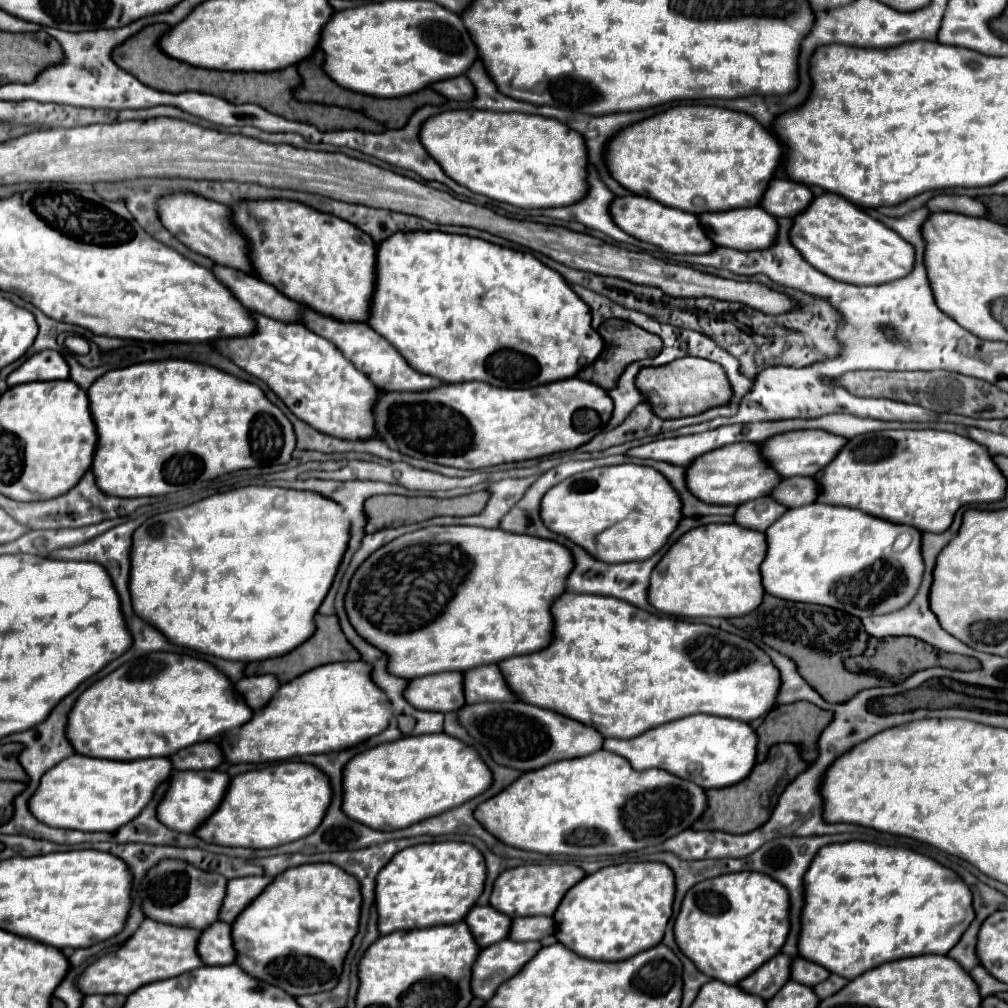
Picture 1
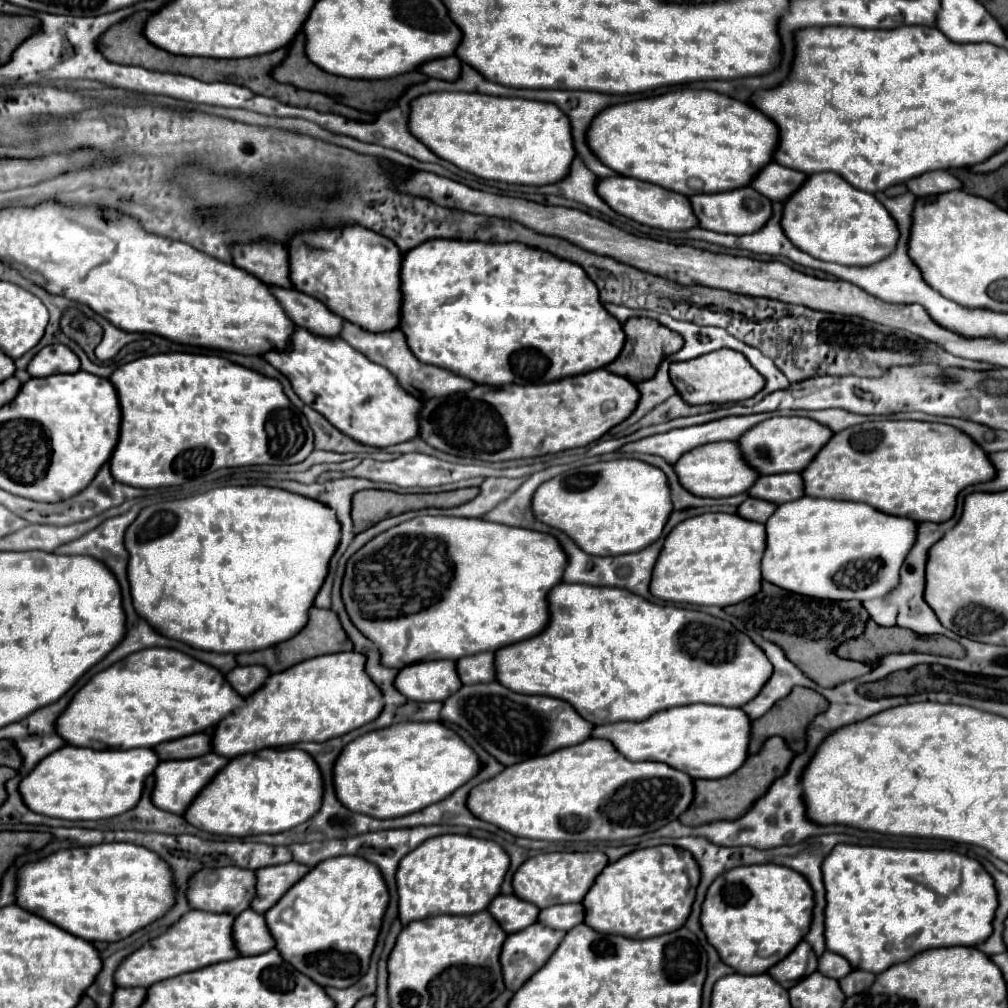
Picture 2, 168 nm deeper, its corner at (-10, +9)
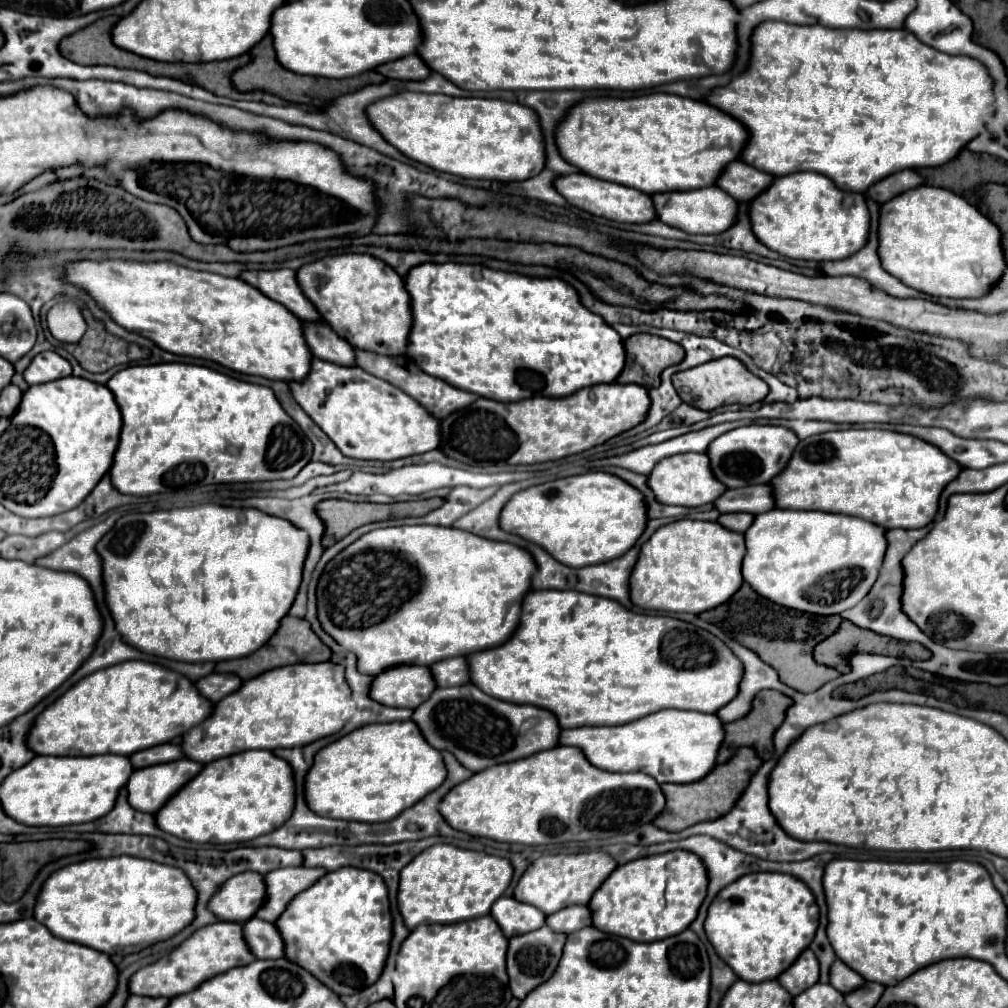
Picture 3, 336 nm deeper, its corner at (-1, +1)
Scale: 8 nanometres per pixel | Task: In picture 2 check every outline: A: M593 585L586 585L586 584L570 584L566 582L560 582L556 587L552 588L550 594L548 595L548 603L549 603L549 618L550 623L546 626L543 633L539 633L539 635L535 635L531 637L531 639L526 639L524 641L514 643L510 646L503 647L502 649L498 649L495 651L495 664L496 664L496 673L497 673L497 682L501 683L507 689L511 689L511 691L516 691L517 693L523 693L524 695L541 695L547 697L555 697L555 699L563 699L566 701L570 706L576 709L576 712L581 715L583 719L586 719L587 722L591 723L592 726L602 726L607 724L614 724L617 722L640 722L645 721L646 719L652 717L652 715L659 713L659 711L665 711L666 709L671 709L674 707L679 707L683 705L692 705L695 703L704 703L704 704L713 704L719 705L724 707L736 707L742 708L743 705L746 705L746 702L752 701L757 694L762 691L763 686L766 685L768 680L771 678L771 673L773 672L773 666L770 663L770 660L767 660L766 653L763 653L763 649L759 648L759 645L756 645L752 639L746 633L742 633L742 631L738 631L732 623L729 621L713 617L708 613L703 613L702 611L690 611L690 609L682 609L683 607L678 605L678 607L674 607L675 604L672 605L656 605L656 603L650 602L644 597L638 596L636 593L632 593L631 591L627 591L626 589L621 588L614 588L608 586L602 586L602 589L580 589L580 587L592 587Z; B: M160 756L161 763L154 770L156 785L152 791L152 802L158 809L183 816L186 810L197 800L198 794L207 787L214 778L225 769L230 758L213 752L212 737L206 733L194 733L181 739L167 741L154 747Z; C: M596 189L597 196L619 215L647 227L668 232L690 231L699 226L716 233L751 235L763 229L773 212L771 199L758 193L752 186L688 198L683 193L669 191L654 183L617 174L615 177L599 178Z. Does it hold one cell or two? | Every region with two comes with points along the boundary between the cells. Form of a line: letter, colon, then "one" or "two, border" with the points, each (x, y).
A: one
B: two, border (212, 752), (210, 751), (192, 758), (161, 761)
C: two, border (689, 198), (690, 208), (697, 218), (699, 225)

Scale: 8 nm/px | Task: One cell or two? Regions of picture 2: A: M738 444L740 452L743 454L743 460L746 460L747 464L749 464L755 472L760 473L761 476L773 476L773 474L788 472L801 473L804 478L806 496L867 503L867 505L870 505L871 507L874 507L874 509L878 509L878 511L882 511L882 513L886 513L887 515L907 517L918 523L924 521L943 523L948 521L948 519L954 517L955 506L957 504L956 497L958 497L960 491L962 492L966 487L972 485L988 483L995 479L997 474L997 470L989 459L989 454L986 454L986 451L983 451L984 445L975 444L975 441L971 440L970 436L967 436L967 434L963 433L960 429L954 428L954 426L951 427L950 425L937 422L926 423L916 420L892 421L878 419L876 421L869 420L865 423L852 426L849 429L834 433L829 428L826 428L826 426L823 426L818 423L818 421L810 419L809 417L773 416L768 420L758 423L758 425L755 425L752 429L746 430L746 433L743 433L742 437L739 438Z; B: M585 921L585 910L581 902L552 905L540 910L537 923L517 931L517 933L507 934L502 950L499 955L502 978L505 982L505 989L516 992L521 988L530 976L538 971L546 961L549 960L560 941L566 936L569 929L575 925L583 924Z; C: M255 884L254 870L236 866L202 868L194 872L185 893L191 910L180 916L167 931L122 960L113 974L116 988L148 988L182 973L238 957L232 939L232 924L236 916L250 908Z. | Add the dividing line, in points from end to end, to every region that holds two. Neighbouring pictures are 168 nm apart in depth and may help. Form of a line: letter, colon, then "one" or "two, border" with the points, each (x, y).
A: two, border (834, 433), (816, 453), (801, 472)
B: two, border (537, 922), (551, 927), (565, 932)
C: two, border (191, 910), (197, 909), (226, 913), (235, 917)

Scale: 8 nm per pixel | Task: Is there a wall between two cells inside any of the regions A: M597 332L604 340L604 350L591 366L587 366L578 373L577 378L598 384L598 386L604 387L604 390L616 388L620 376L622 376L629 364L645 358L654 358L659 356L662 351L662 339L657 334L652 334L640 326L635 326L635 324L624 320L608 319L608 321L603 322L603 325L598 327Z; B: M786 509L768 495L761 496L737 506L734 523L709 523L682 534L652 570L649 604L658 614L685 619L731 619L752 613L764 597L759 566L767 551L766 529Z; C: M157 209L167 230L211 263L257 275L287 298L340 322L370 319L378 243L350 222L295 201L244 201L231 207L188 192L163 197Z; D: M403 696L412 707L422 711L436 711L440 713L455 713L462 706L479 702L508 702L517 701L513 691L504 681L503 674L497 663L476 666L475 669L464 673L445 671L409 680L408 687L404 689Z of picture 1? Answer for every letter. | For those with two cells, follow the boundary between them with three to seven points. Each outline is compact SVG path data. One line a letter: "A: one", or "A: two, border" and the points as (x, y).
A: one
B: two, border (734, 523), (749, 528), (764, 533)
C: two, border (232, 207), (235, 222), (249, 239), (250, 260), (255, 274)
D: two, border (463, 673), (462, 690), (465, 702)

